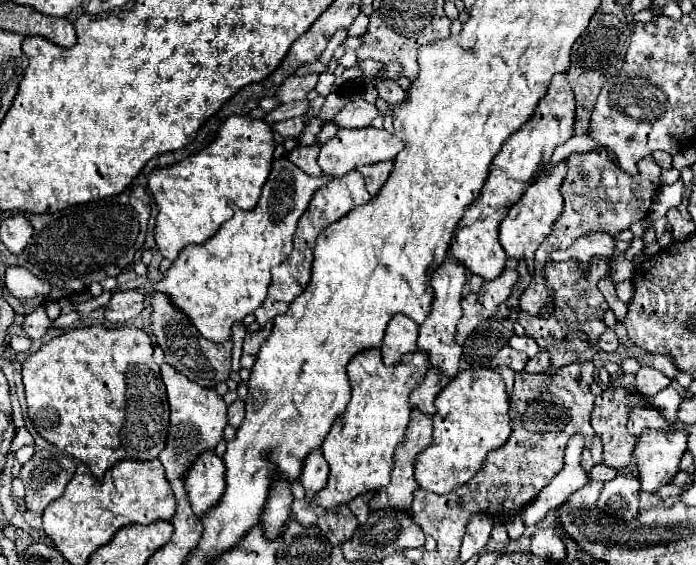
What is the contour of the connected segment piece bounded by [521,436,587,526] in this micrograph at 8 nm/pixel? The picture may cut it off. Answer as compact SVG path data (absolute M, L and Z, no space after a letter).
M573 436L569 440L561 474L557 474L557 478L553 478L553 482L549 482L549 486L545 486L545 490L541 490L541 494L521 512L525 526L537 524L549 510L561 506L575 490L587 484L587 474L579 464L583 448L584 438L581 436Z

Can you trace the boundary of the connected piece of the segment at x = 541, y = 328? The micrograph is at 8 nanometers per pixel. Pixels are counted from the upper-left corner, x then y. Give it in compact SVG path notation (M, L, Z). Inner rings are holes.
M571 258L567 262L553 262L545 264L545 286L549 288L551 296L555 294L555 312L553 318L535 318L529 320L531 328L525 328L525 334L531 336L539 348L549 350L551 354L551 372L557 366L577 362L577 360L593 360L597 354L597 338L605 330L603 314L609 308L603 294L597 290L597 282L609 274L609 262L601 260L599 264L589 266L589 276L583 276L583 266L579 260Z

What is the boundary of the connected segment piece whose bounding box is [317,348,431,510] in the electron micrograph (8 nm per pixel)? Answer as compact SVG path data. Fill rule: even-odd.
M379 348L361 352L349 362L347 374L353 390L351 402L321 444L321 452L331 468L327 486L317 496L321 506L327 510L339 510L339 506L349 506L357 496L389 484L393 456L397 446L405 440L411 416L409 394L423 382L429 366L429 354L423 350L405 354L395 366L383 364Z

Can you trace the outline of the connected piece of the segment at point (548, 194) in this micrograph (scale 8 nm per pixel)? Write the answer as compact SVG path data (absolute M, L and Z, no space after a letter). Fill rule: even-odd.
M565 160L551 164L549 170L543 168L535 176L535 180L529 184L529 188L525 190L525 194L519 198L519 202L515 202L509 208L507 218L499 226L499 240L501 240L501 246L505 248L507 256L517 258L517 260L521 260L521 258L527 260L529 272L533 272L533 256L535 256L535 250L549 236L551 224L557 220L557 216L563 210L563 196L559 192L559 186L561 186L565 174L567 174Z

